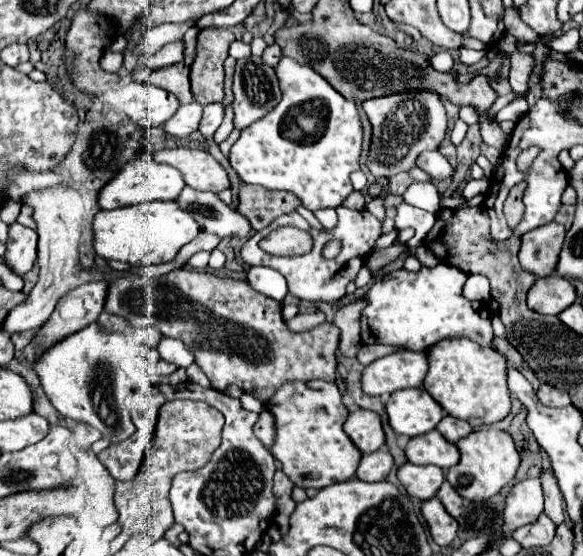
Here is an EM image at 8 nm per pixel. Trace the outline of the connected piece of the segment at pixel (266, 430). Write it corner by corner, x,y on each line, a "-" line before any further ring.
267,410
260,413
259,420
253,427
253,432
265,447
270,448
276,436
274,416

